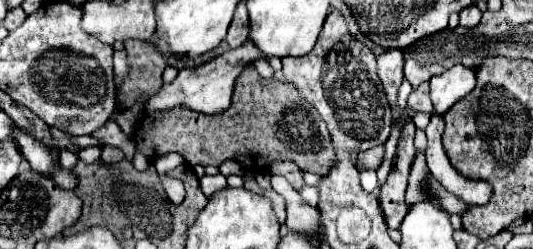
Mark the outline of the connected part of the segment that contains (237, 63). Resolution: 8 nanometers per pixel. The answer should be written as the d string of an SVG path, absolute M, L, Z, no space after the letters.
M249 40L239 48L239 50L229 50L217 58L213 58L211 62L193 68L193 70L181 70L177 74L177 78L171 84L165 84L159 94L155 94L149 104L147 110L155 112L155 110L169 110L177 104L183 104L195 112L203 112L203 114L219 114L225 112L231 104L231 92L233 92L233 82L235 78L241 74L241 70L245 68L245 64L255 62L257 58L261 58L259 48L255 48Z

